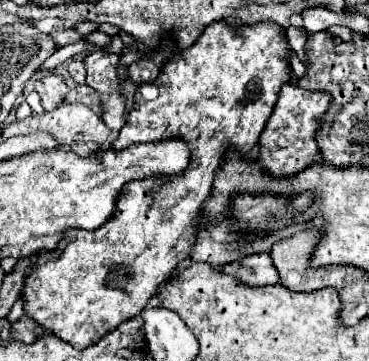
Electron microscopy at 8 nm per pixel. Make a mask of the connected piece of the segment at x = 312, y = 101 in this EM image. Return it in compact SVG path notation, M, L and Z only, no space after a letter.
M289 82L281 88L277 106L259 138L261 148L259 148L257 160L269 174L291 176L319 160L319 146L315 142L315 130L317 130L319 120L329 108L329 100L331 98L325 92L307 92Z

